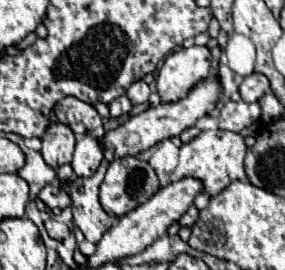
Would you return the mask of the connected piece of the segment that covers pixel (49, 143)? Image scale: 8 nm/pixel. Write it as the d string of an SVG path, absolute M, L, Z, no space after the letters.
M51 123L41 141L43 141L41 155L49 167L57 169L71 161L73 147L75 147L75 135L71 133L67 125Z

